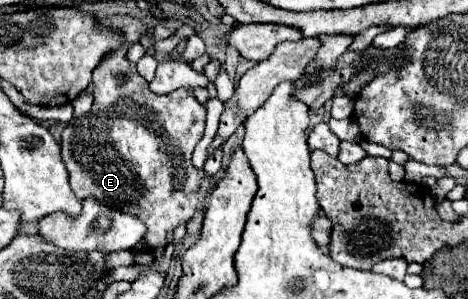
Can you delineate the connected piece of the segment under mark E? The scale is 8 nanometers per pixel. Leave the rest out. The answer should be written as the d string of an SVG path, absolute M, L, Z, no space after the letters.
M127 47L117 49L95 69L93 107L89 113L67 123L61 133L61 149L75 197L79 201L93 197L101 205L141 219L147 225L147 233L141 239L139 251L151 253L159 247L167 247L169 231L175 231L179 225L187 225L193 219L195 211L205 207L205 199L215 185L215 177L205 175L205 171L193 167L191 163L193 149L203 137L203 105L191 93L151 93L147 81L137 73L135 65L125 59L125 53Z

